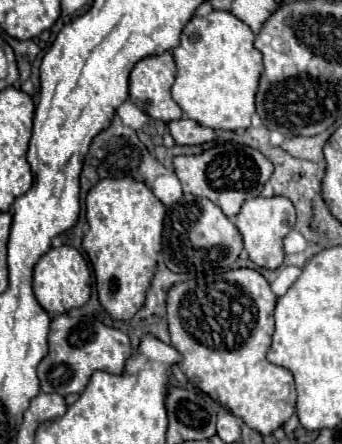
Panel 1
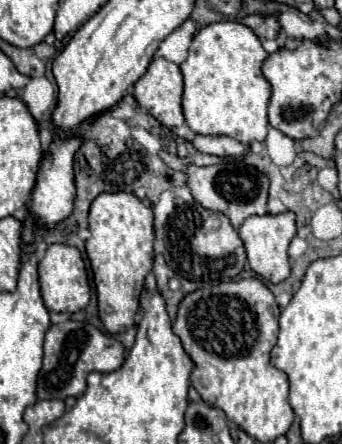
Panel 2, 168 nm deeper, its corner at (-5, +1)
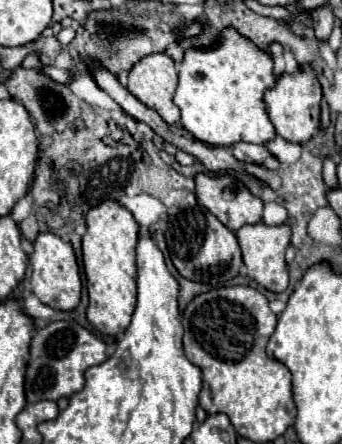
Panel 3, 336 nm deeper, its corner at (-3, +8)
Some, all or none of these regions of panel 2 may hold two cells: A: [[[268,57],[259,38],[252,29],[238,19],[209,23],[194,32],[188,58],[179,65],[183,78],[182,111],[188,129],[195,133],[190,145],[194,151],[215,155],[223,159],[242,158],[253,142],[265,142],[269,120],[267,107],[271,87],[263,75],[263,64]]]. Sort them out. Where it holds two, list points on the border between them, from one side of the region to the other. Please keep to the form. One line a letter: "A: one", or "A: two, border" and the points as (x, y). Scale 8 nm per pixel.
A: two, border (196, 135), (224, 134), (248, 146)

